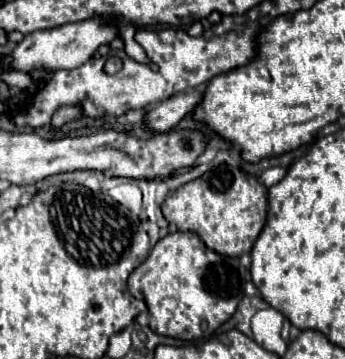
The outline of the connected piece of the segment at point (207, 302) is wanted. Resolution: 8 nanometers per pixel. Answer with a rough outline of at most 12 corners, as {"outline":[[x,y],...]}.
{"outline":[[168,233],[128,277],[150,329],[206,339],[244,297],[240,263]]}

